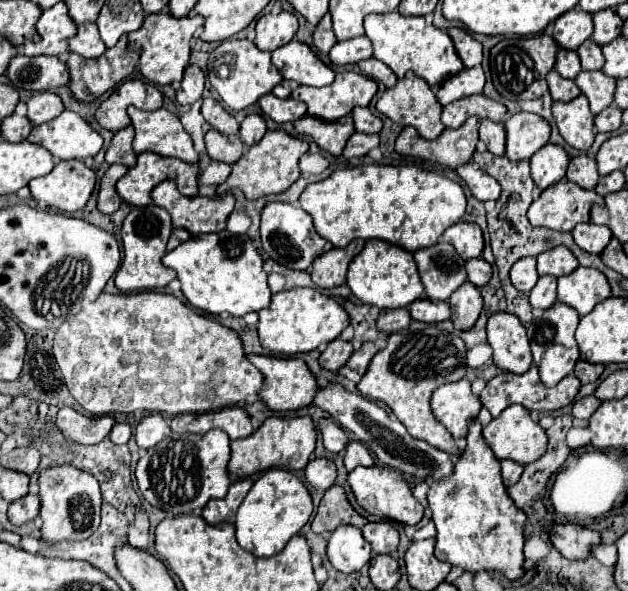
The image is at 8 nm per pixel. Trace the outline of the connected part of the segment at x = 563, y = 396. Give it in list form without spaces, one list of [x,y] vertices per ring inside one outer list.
[[[532,364],[528,372],[524,374],[514,374],[514,372],[502,372],[498,376],[494,376],[486,388],[482,390],[480,394],[480,400],[482,404],[490,410],[490,414],[496,418],[504,408],[508,408],[512,402],[516,404],[522,404],[526,410],[538,410],[538,412],[552,412],[552,410],[560,410],[562,406],[574,402],[576,398],[576,392],[580,388],[580,380],[576,376],[566,376],[562,378],[556,386],[552,388],[546,388],[542,382],[540,382],[540,376],[538,376],[538,368]]]

